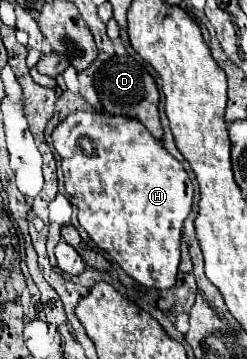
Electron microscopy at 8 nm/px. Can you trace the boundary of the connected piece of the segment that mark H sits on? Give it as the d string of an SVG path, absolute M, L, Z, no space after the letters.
M71 113L69 117L65 117L55 129L51 132L52 151L54 154L58 154L61 160L61 169L63 169L63 179L65 179L65 194L59 193L57 195L65 195L69 201L73 211L77 210L77 221L79 225L87 231L87 235L93 239L93 243L107 251L117 263L119 267L131 275L135 281L139 281L141 285L145 287L155 287L159 289L157 285L167 285L167 287L161 287L161 289L169 289L169 285L173 287L175 285L175 275L177 275L177 267L179 267L179 243L181 243L181 231L183 231L183 221L187 219L187 215L191 213L191 201L193 201L193 185L191 185L191 179L187 177L183 165L171 157L171 153L161 145L161 141L157 141L137 119L131 119L131 117L115 117L115 115L107 115L107 113Z

